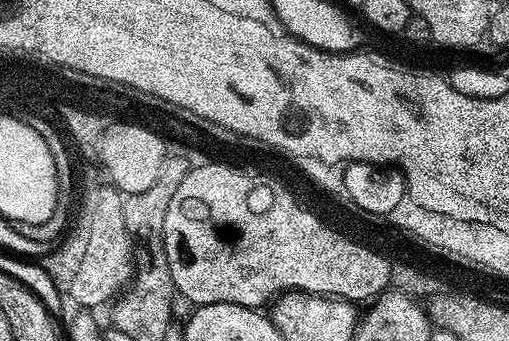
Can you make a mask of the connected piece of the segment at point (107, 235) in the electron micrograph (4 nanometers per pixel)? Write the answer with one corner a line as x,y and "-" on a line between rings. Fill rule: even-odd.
104,185
93,186
85,195
80,195
79,209
76,211
78,214
77,216
75,214
75,221
72,223
71,229
64,235
60,245
50,249
39,262
45,269
46,276
53,281
54,288
63,297
70,298
75,305
81,306
77,308
93,308
89,306
101,306
104,302
106,304
112,303
132,283
135,277
133,242
129,239
127,224
123,221
123,208
125,207
123,195
116,186

